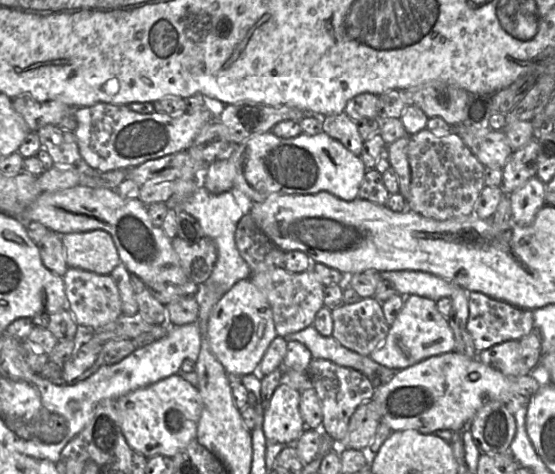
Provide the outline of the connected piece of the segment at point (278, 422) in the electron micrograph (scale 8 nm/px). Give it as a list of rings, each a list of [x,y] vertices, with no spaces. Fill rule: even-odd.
[[[286,384],[274,391],[264,411],[263,432],[267,442],[294,445],[306,429],[300,413],[301,391]]]

